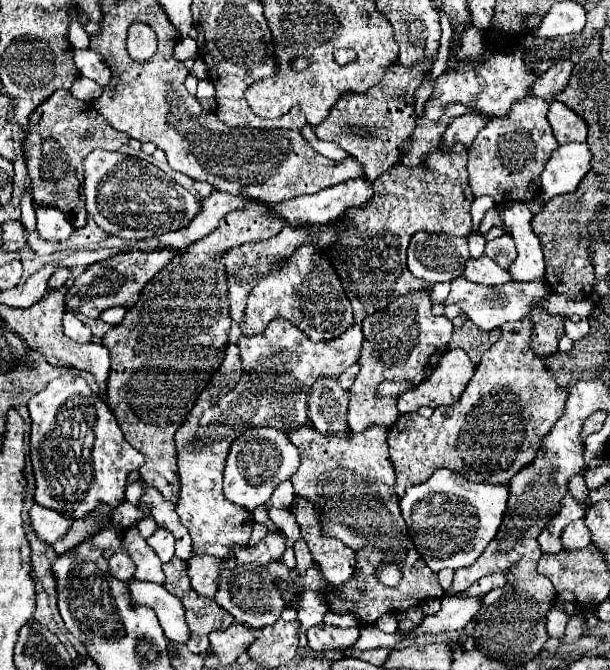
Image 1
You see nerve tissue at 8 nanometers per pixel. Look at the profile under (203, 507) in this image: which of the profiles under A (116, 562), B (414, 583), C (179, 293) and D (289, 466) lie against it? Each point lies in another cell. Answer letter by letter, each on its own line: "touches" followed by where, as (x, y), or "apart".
A: apart
B: touches (298, 428)
C: touches (179, 476)
D: touches (226, 459)

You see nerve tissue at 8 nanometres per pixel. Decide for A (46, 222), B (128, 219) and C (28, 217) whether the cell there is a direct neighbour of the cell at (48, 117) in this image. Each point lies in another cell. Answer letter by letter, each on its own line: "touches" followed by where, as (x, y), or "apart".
A: touches (60, 210)
B: touches (83, 173)
C: touches (31, 193)

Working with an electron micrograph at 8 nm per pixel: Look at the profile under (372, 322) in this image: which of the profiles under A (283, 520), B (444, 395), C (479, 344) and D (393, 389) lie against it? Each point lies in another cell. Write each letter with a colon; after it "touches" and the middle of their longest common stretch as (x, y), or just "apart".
A: apart
B: touches (431, 372)
C: touches (450, 338)
D: touches (391, 381)

